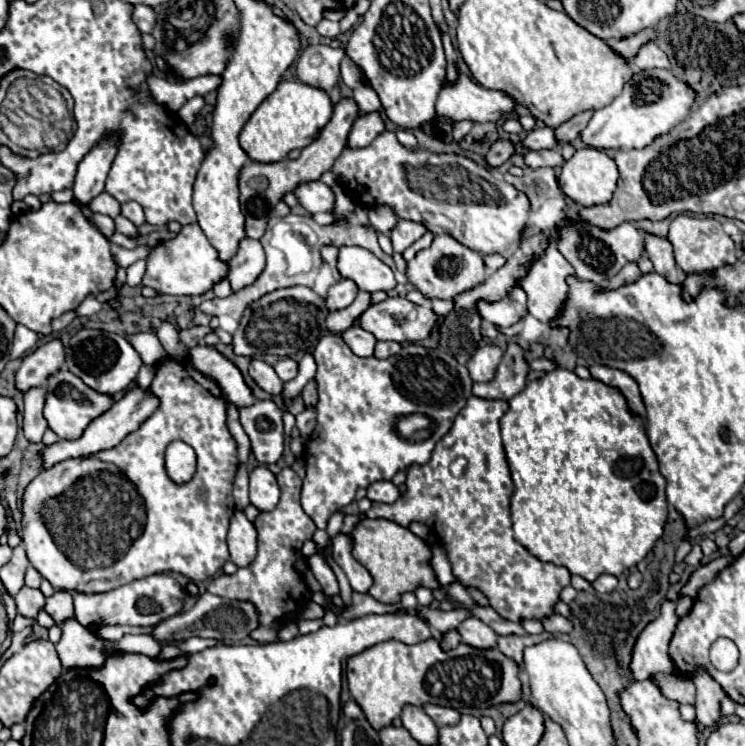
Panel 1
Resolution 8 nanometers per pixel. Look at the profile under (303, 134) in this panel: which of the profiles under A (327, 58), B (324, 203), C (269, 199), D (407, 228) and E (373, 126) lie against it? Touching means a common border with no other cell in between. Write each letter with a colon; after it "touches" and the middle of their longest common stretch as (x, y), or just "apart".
A: touches (311, 84)
B: apart
C: touches (321, 130)
D: apart
E: apart

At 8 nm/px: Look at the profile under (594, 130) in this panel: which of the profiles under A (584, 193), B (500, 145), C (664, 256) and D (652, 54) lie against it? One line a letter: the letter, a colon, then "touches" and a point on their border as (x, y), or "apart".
A: touches (596, 148)
B: apart
C: apart
D: touches (652, 68)

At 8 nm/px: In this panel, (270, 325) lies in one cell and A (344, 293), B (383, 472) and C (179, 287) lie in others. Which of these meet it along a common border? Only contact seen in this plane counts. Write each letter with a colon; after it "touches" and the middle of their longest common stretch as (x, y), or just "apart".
A: touches (326, 305)
B: touches (318, 340)
C: apart

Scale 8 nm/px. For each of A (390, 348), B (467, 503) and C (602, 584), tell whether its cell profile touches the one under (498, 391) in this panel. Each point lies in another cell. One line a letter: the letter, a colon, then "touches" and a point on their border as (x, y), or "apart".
A: apart
B: touches (489, 398)
C: apart

